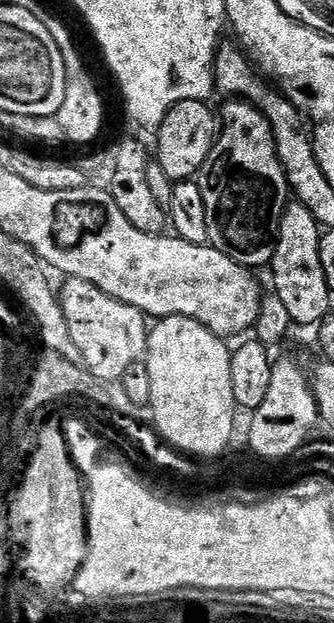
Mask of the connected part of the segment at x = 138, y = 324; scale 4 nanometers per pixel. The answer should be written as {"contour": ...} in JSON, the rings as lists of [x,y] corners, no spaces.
{"contour":[[[69,278],[64,283],[59,288],[61,309],[67,318],[67,330],[71,330],[71,342],[75,342],[81,355],[84,371],[91,373],[96,380],[124,381],[127,370],[142,363],[149,350],[151,328],[145,313],[135,306],[127,306],[127,302],[111,298],[99,290],[99,286],[86,280]]]}

